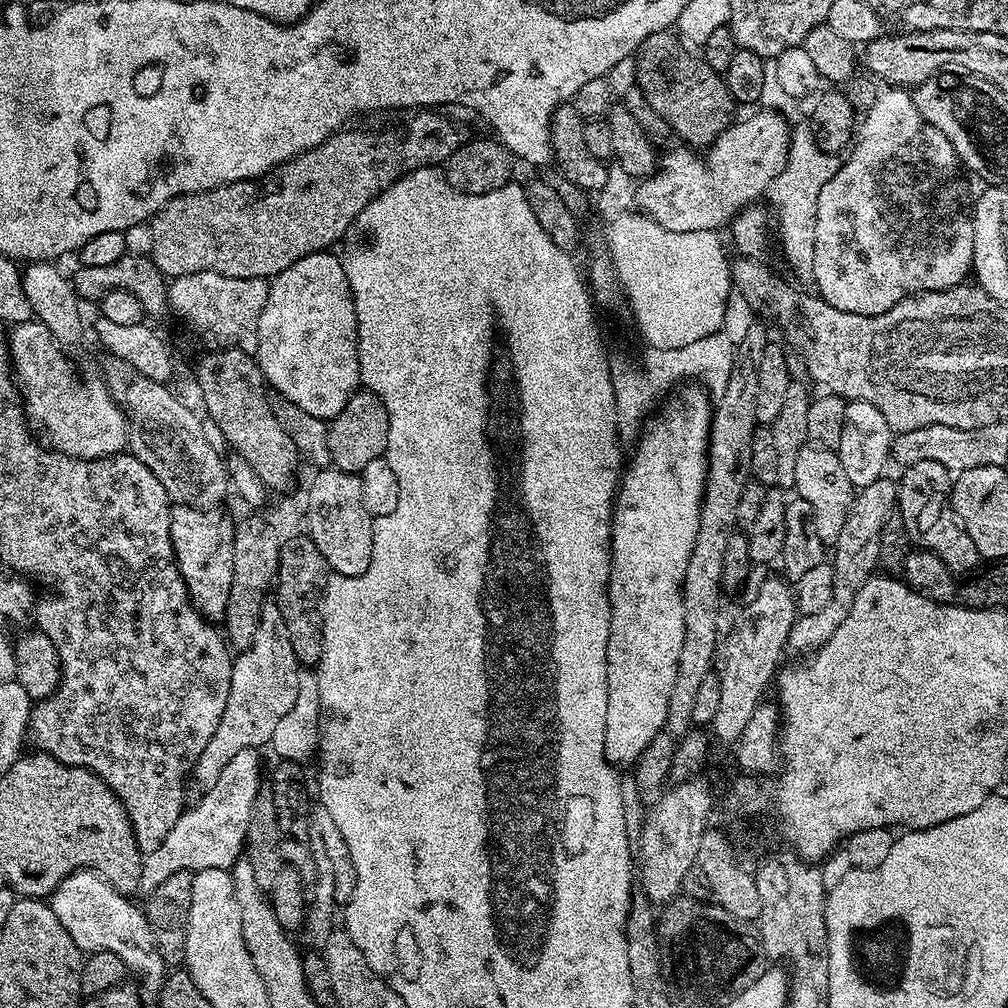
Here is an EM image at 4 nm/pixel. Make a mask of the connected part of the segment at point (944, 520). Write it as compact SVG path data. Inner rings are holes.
M914 462L903 469L904 477L898 480L898 515L906 526L906 534L909 541L916 548L924 548L927 552L938 554L942 562L952 572L957 574L967 574L976 571L981 567L982 557L978 554L978 546L970 539L970 534L966 534L964 527L960 525L960 520L952 509L952 482L953 473L948 471L942 462Z

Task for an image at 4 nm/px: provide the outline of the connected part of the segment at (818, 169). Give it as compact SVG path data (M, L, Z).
M796 127L792 132L792 140L788 148L787 164L772 184L772 196L776 206L774 214L778 216L780 244L787 264L794 272L793 279L798 285L802 298L814 299L821 303L820 291L814 278L814 233L817 225L818 194L822 186L837 173L841 162L835 153L826 152L817 146L811 129Z

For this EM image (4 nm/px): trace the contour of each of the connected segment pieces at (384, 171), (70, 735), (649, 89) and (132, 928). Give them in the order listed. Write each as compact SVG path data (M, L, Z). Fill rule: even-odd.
M420 110L409 116L412 117L405 124L396 124L393 128L382 129L381 132L337 130L332 133L332 137L326 142L306 150L301 156L295 156L293 160L287 160L279 168L259 177L257 180L239 180L233 184L223 184L214 190L195 192L194 194L186 194L185 196L174 198L150 221L154 230L154 250L151 255L153 262L158 266L158 270L162 270L165 278L198 274L199 272L217 272L218 274L226 274L230 278L262 278L263 280L268 280L271 277L277 276L282 270L286 270L286 266L294 266L294 262L298 262L298 258L306 258L306 254L314 254L315 252L331 249L333 246L336 246L332 244L338 243L347 234L348 227L351 229L355 225L356 219L362 214L362 210L366 210L366 206L374 197L385 192L391 184L398 182L406 174L410 174L414 170L443 166L450 158L450 154L454 154L454 150L461 148L470 139L470 133L468 133L469 125L452 119L451 116L443 111Z
M39 490L33 491L31 494L21 494L15 496L14 506L10 510L12 516L12 544L8 544L4 548L4 564L5 569L11 570L13 573L19 574L24 578L31 578L33 581L41 580L48 588L53 588L56 593L53 596L48 596L44 601L37 603L34 608L34 620L38 623L39 631L45 632L50 638L50 642L56 644L58 650L58 658L60 659L60 684L45 700L39 701L33 707L32 719L30 721L30 740L32 740L39 751L45 752L53 756L58 762L69 764L75 768L88 768L94 774L98 774L98 778L102 778L110 786L110 790L114 790L114 794L122 802L122 806L128 811L128 817L132 823L134 830L134 838L138 842L141 852L147 854L158 850L158 846L162 846L162 838L166 838L166 834L170 834L170 830L174 826L174 822L186 810L184 804L184 783L190 780L193 775L198 758L202 754L202 750L206 750L206 742L210 742L210 738L214 738L214 730L218 730L218 726L222 722L222 710L226 710L226 698L230 698L230 678L232 677L232 662L234 659L233 653L230 651L230 645L222 635L221 629L217 627L213 621L204 617L192 603L192 595L188 593L186 582L182 578L182 574L176 565L176 555L174 554L174 546L172 545L171 536L152 536L152 552L148 552L148 496L144 496L144 492L140 492L140 496L84 496L71 495L69 496L47 496L42 498Z
M675 31L650 34L650 38L642 41L634 53L636 87L656 113L666 118L673 133L684 139L681 141L687 147L704 150L728 129L729 124L733 123L734 101L723 75L712 70L703 59L696 58L692 64L687 50L689 51ZM691 76L692 92L688 92L688 79Z
M91 870L71 872L52 891L50 907L58 914L58 922L66 926L66 934L74 938L81 950L95 950L118 954L125 969L137 976L141 997L145 1005L155 1005L160 987L164 984L166 965L162 954L156 948L152 927L145 909L131 904L129 897L119 892L109 880Z

